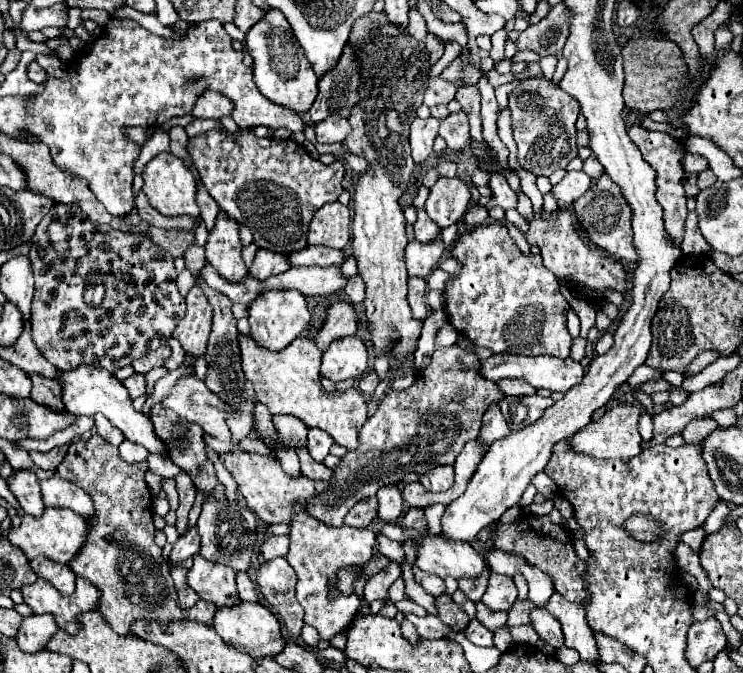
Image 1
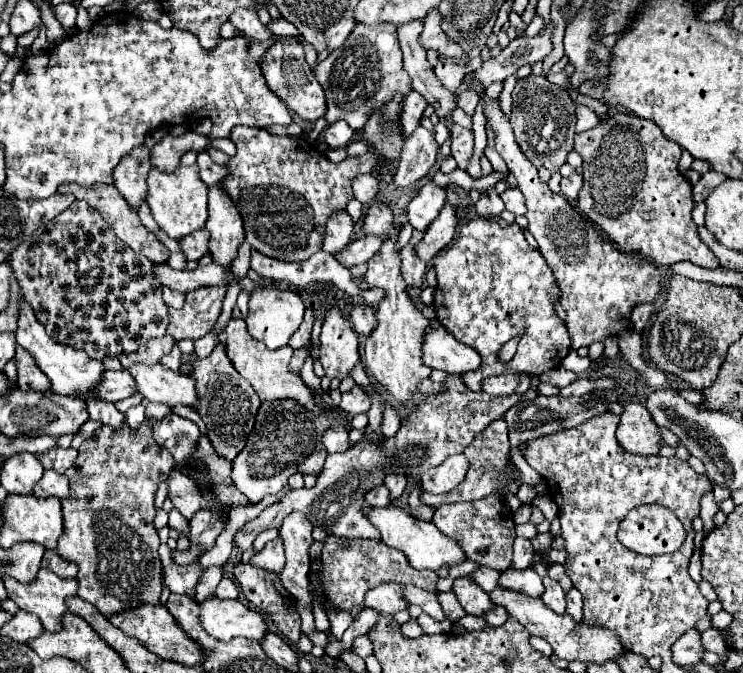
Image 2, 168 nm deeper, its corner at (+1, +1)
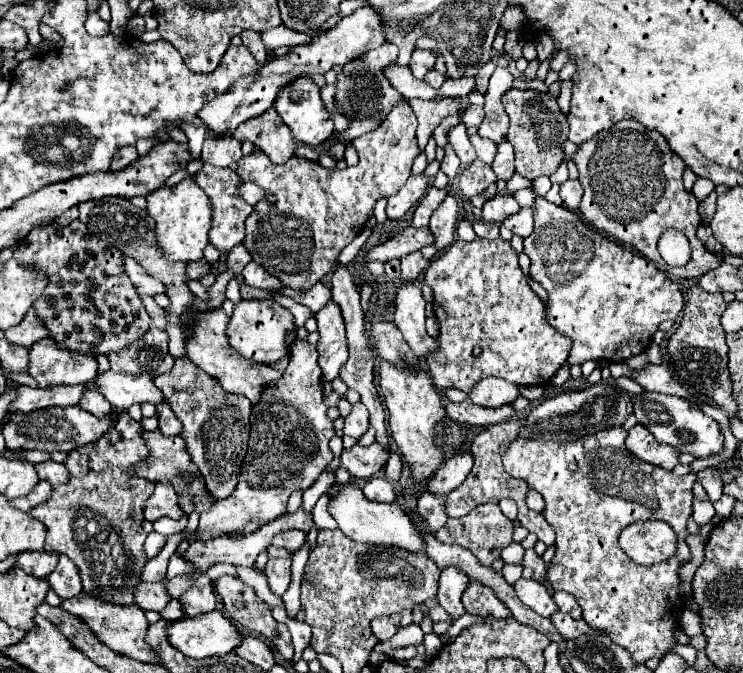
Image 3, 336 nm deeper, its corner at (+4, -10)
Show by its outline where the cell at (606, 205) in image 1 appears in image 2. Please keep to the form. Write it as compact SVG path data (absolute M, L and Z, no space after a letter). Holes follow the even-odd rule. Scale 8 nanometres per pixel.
M617 113L603 119L597 127L575 135L575 151L583 157L583 187L579 191L579 209L603 229L603 233L619 245L621 251L637 253L643 259L669 267L677 261L691 261L705 269L719 267L717 257L701 243L697 235L697 225L691 219L693 195L691 183L679 173L677 163L681 157L681 147L665 139L663 131L649 119L641 119L629 113Z

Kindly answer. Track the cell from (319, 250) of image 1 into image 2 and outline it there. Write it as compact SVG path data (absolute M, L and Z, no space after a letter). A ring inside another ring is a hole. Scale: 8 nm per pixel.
M361 237L357 241L351 241L345 249L337 251L333 257L343 265L343 267L353 267L353 265L363 265L367 263L381 247L383 239L381 237Z

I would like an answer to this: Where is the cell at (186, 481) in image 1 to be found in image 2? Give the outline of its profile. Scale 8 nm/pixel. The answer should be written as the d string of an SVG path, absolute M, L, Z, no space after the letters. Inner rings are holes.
M173 469L169 475L169 499L185 519L191 519L193 513L197 513L197 509L203 507L197 483L179 469Z

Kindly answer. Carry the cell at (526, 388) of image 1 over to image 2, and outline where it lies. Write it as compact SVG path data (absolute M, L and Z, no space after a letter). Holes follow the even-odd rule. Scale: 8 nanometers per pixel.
M505 373L499 377L489 377L483 381L483 391L489 395L511 395L519 387L519 375Z

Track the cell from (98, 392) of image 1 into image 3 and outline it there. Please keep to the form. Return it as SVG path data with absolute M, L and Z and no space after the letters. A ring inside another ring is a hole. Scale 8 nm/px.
M42 338L30 348L30 376L34 376L40 384L40 388L54 388L58 384L86 384L94 380L98 370L96 358L82 352L72 352L66 348L60 348L54 338Z

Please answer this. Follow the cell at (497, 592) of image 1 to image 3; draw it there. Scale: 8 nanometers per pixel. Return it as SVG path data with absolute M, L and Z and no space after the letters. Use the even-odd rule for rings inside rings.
M520 578L520 580L514 584L514 590L516 590L516 596L518 596L528 608L532 608L532 610L534 610L536 614L540 614L540 616L550 618L550 616L558 610L552 594L548 594L548 590L546 590L538 580L534 580L534 578L530 578L530 580Z

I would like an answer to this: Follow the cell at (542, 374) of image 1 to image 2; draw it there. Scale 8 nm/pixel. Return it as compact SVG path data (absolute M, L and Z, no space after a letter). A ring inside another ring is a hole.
M443 327L425 333L423 361L431 369L441 369L445 373L469 373L481 367L479 353L473 347L459 343Z

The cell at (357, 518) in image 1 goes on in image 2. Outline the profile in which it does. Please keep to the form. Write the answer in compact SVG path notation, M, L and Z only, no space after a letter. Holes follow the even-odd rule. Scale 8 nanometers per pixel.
M379 485L379 487L375 487L375 489L371 489L367 495L365 495L365 503L367 503L367 507L385 507L385 505L389 505L391 503L391 499L389 499L389 491L385 489L385 485Z

